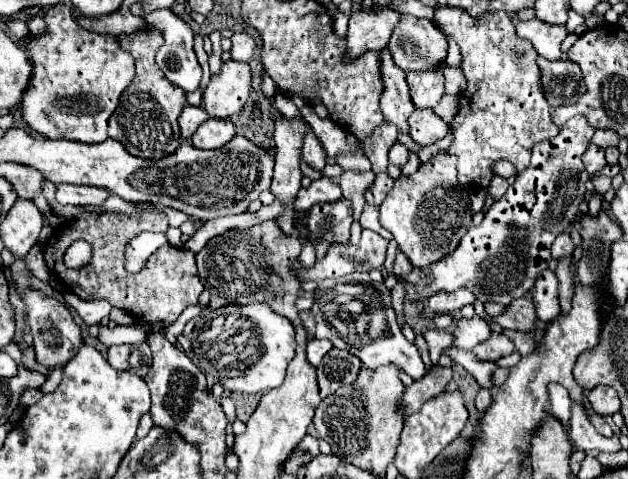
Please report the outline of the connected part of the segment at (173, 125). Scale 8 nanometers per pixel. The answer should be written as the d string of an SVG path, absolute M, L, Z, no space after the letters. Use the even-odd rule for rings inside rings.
M144 27L130 35L118 35L118 43L124 51L128 51L136 61L136 77L124 89L116 111L110 117L108 135L124 145L124 149L142 159L162 159L174 153L180 145L180 127L178 117L186 107L186 93L182 93L176 85L168 83L164 73L156 67L156 51L162 47L162 33L152 27Z

